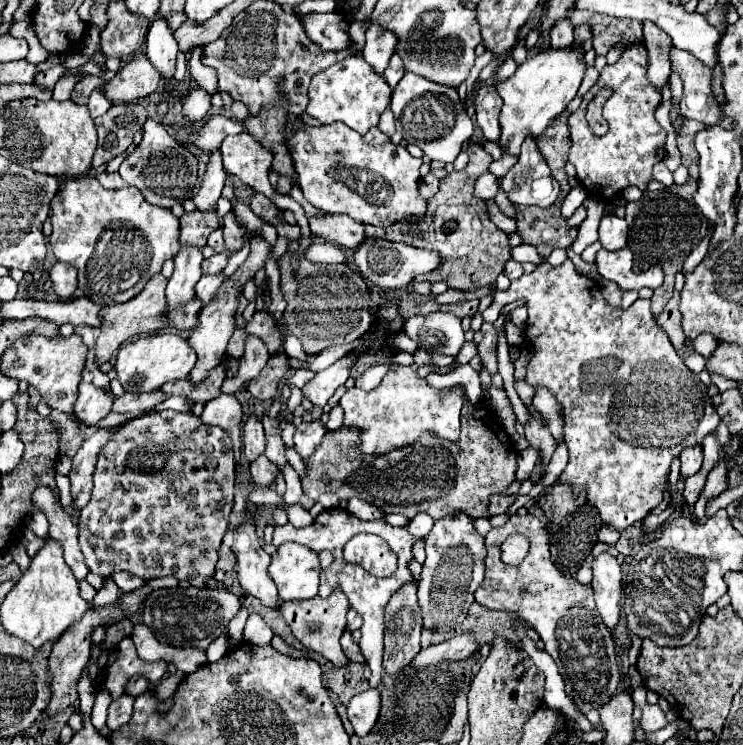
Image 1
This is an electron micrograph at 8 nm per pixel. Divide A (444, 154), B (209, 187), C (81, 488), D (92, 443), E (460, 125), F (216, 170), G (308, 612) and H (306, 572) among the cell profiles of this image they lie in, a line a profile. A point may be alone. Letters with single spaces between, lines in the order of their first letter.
A E
B F
C D
G
H

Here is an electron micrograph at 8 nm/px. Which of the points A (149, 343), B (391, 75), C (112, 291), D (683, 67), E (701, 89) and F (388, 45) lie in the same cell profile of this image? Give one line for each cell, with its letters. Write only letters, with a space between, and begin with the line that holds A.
A
B
C
D E
F

